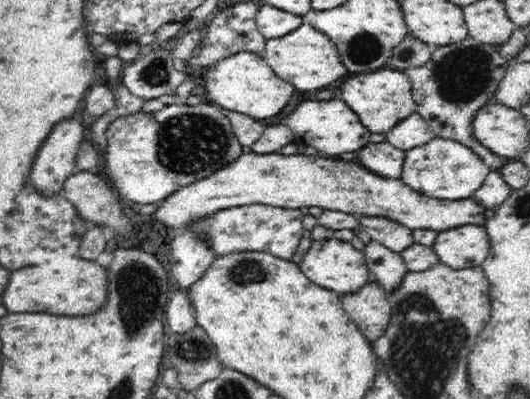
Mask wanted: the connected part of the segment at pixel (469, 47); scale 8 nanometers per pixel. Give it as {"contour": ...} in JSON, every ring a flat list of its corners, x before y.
{"contour":[[468,35,461,41,435,49,425,65,405,71,412,86,416,112,425,118,436,136,469,146,492,171,496,171,509,158,501,157,479,143,474,138,472,123,477,111,494,101,508,65,508,61,498,52,498,46,481,43]]}

